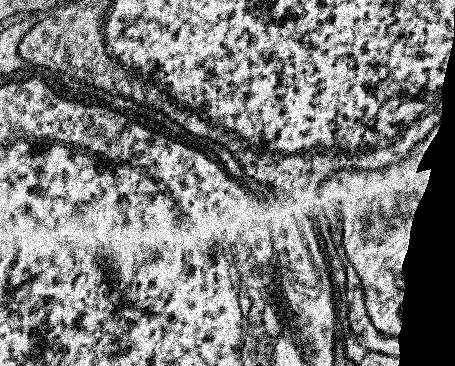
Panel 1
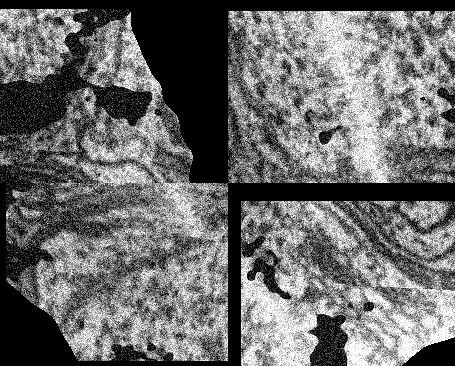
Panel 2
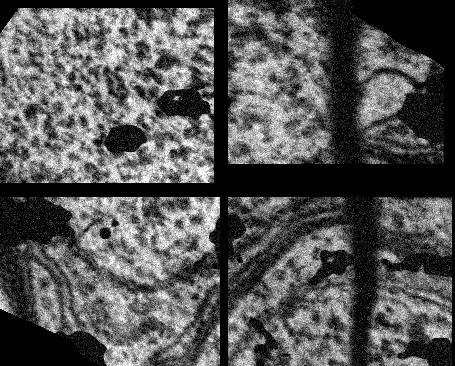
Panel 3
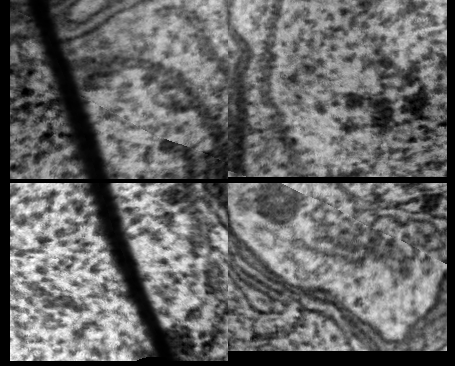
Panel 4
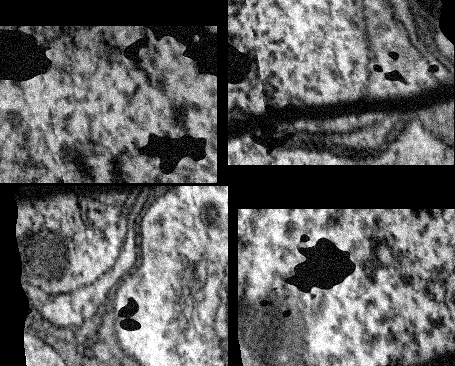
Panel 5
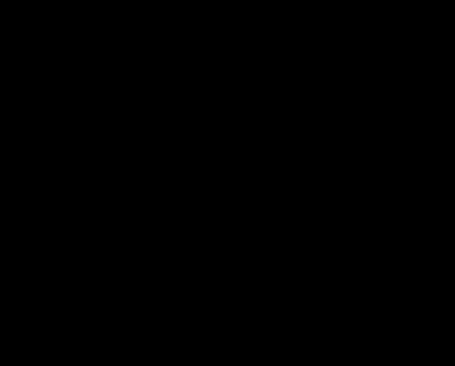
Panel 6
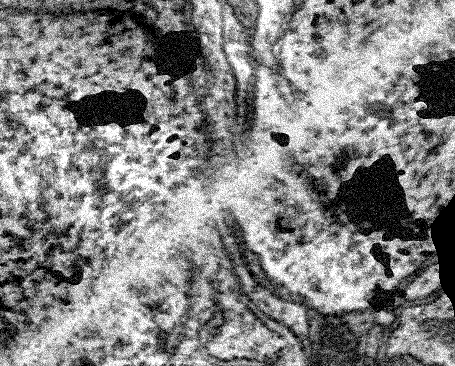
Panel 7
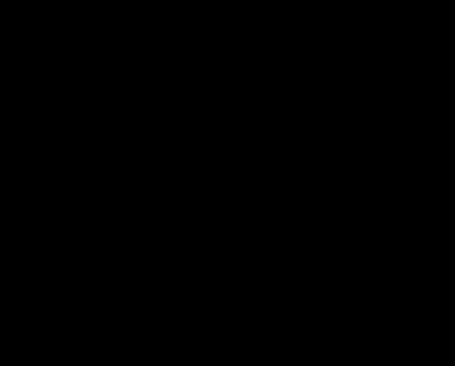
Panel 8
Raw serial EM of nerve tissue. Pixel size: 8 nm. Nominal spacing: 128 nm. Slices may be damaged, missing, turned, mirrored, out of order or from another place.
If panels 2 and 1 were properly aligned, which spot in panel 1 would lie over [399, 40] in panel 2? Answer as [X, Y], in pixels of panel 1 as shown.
[254, 31]

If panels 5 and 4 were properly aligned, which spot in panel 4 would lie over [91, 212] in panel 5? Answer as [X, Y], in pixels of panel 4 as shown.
[280, 323]

